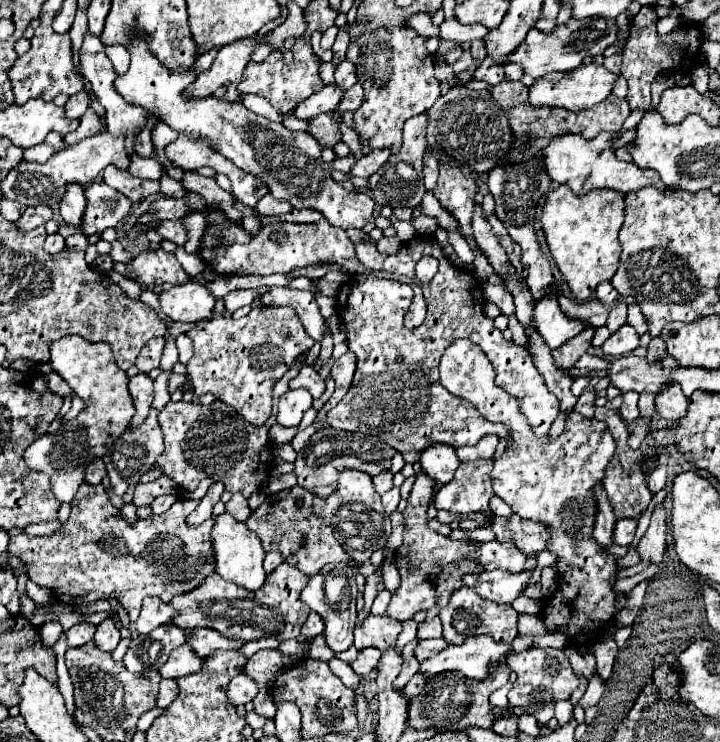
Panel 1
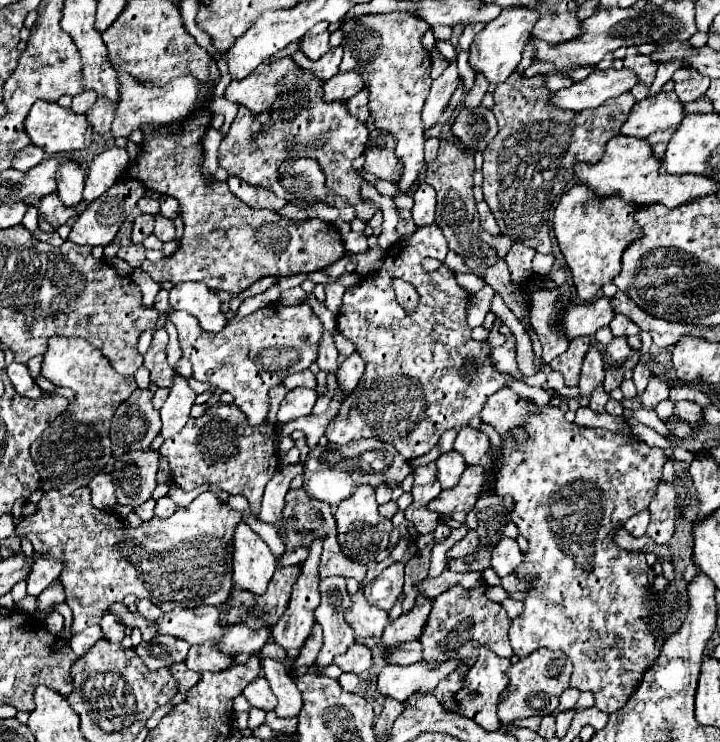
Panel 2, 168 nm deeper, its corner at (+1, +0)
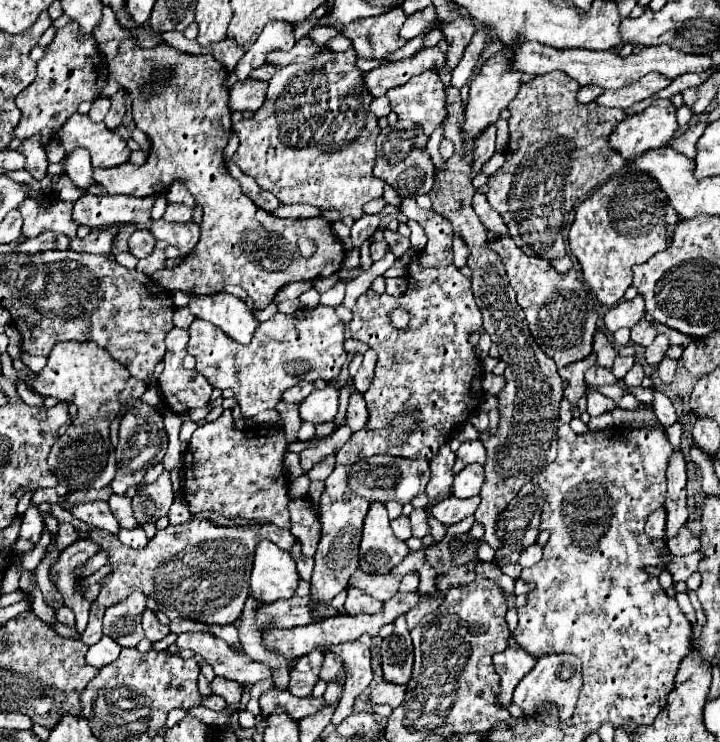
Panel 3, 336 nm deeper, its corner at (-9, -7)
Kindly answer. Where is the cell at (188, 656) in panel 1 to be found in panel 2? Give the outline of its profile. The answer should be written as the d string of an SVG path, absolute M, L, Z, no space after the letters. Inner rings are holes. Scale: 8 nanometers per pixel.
M206 642L202 646L192 646L188 650L188 660L184 660L184 664L194 670L194 672L218 672L228 668L232 656L222 654L214 648L214 642Z

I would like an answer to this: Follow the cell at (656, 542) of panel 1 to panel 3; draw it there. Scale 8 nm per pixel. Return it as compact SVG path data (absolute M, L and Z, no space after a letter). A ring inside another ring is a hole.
M674 451L668 461L668 493L666 503L668 511L668 525L666 525L666 539L674 537L688 521L686 509L686 461L682 451Z

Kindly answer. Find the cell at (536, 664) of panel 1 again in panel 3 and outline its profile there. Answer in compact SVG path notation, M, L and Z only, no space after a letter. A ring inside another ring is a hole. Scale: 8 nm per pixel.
M566 653L544 655L538 659L536 667L518 683L512 701L524 711L524 715L530 715L542 723L566 721L574 713L580 689L582 689L582 665L578 657Z

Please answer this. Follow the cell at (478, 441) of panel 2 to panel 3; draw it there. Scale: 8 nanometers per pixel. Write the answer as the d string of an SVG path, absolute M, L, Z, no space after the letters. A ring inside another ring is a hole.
M476 439L476 441L466 441L466 443L460 445L460 449L456 451L454 473L456 473L456 471L462 471L466 465L472 465L472 463L480 463L480 465L486 463L484 445L482 445L478 439Z

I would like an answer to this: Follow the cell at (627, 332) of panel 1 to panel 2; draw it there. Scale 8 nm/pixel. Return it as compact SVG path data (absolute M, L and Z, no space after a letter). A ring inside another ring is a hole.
M624 336L614 338L614 340L606 346L606 350L604 350L604 358L606 358L606 362L610 362L610 364L624 362L628 356L630 356L630 346L628 346L628 338L624 338Z

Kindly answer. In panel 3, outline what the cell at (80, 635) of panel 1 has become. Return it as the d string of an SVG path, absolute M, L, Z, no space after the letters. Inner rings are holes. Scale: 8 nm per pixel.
M102 637L96 645L92 645L88 649L86 663L90 663L96 669L100 669L100 667L110 665L114 659L118 659L118 655L120 655L118 643L114 643L114 639L110 639L110 637Z

